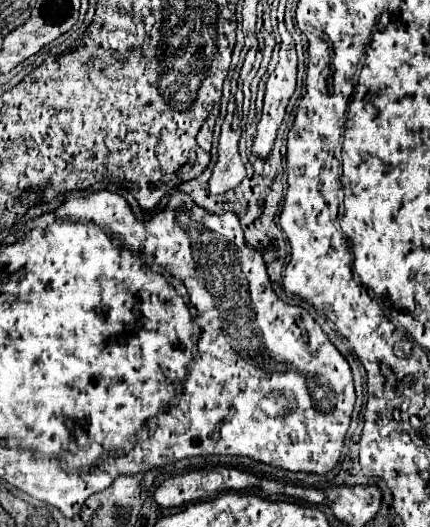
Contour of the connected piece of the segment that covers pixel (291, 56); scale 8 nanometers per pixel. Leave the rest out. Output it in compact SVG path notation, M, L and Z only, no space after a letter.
M280 19L278 21L278 31L280 31L280 37L282 37L282 45L280 45L280 63L276 67L276 71L270 75L268 83L266 83L266 97L264 97L264 111L262 111L262 117L260 117L260 123L258 123L258 131L256 131L256 139L252 143L252 153L266 161L270 157L270 151L274 147L274 141L276 141L276 131L280 127L280 123L284 121L284 115L286 115L286 107L288 107L288 101L290 97L294 95L294 89L296 89L296 49L294 49L294 39L292 35L286 31L286 25L284 21Z

